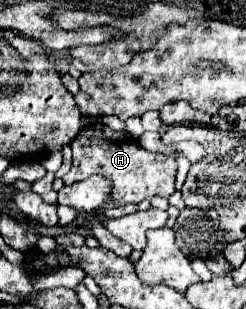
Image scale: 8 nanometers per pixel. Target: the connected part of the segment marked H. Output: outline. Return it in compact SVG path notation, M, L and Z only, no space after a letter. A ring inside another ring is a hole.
M90 123L78 133L78 137L70 143L70 147L74 153L74 161L72 169L62 177L64 185L72 185L90 175L106 177L112 183L112 193L108 201L112 201L116 207L128 203L140 203L144 199L152 199L154 195L168 199L176 191L174 189L178 171L176 161L172 157L146 151L128 131L114 131L104 123Z

